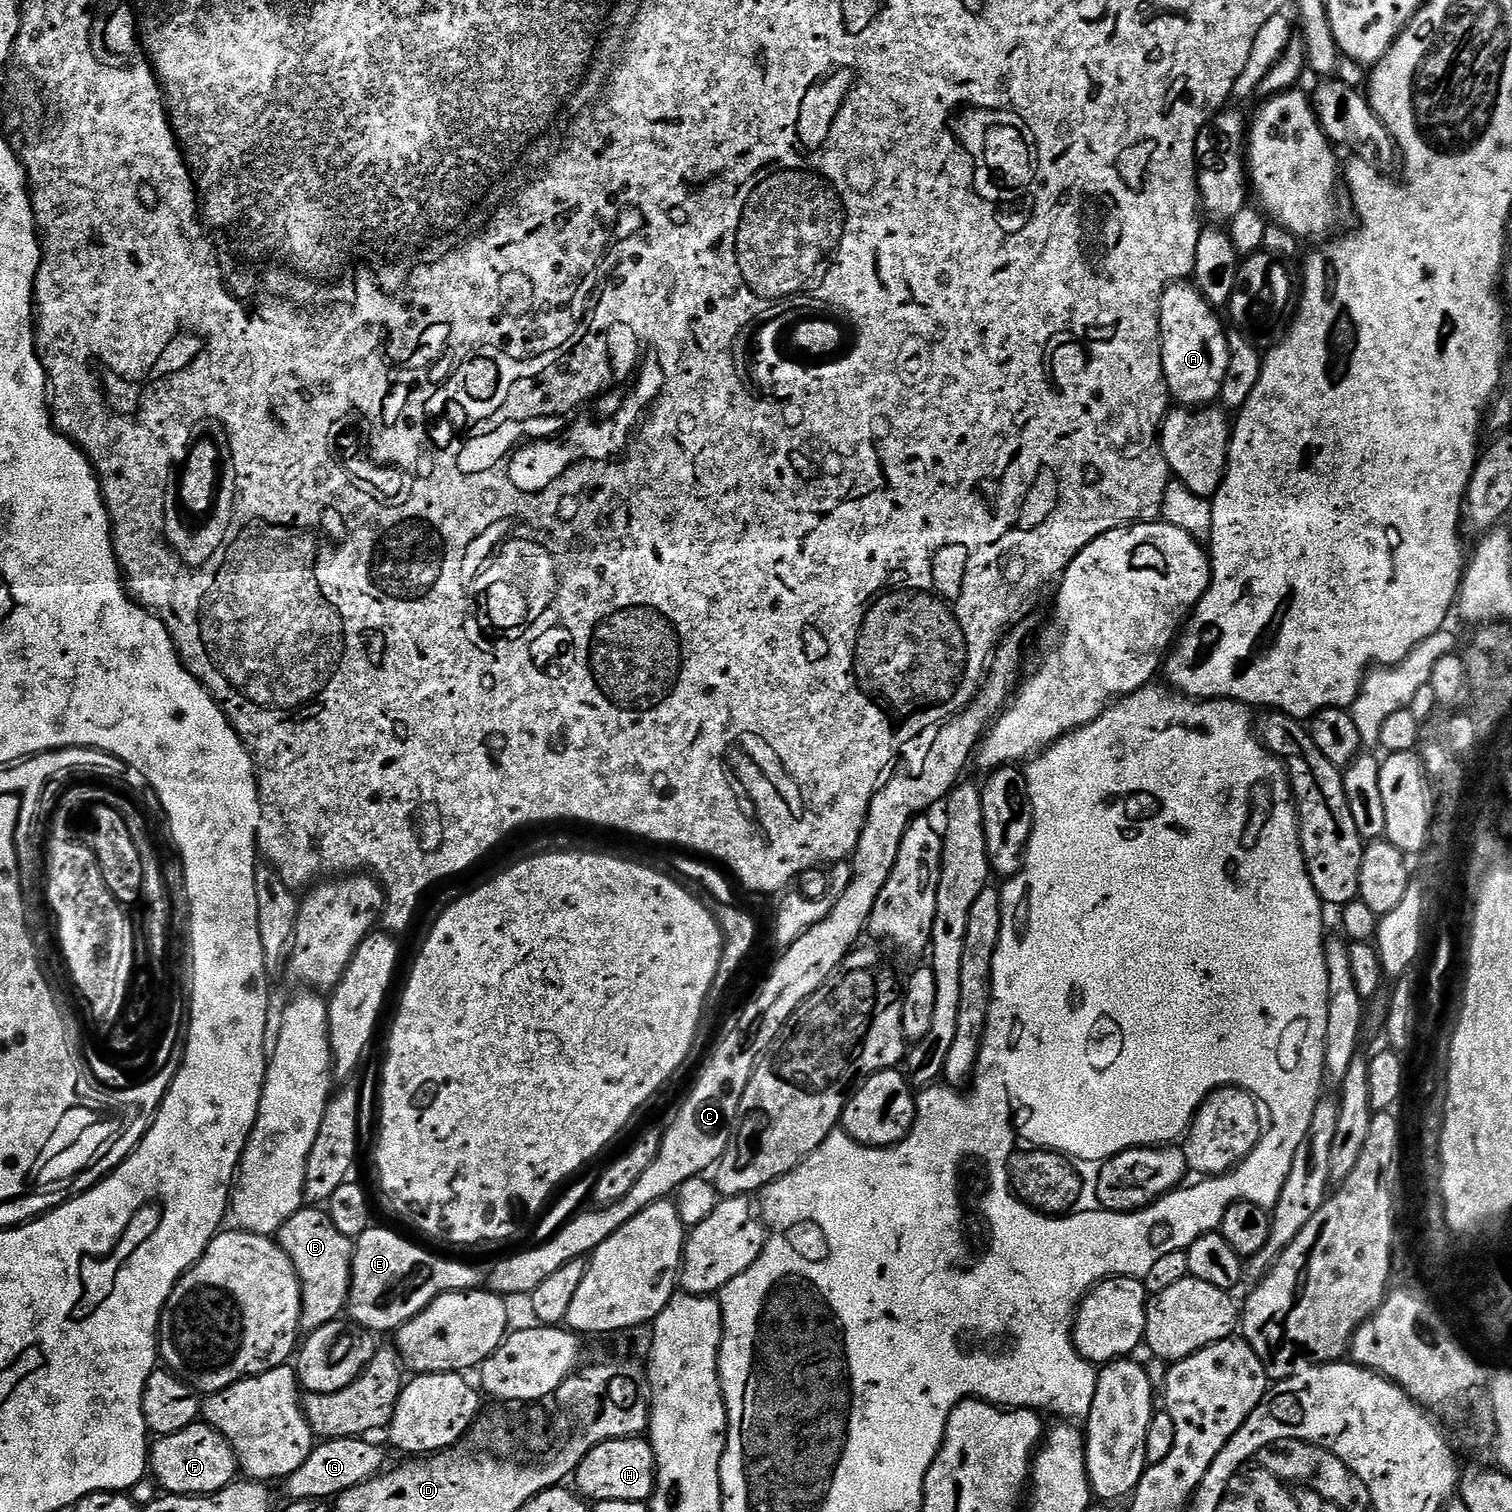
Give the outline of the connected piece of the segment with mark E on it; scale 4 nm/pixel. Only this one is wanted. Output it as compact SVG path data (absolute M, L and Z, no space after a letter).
M373 1226L355 1237L352 1249L352 1289L348 1295L347 1315L353 1324L373 1334L395 1333L410 1318L422 1314L434 1298L447 1292L471 1292L482 1284L482 1272L472 1264L459 1264L435 1256L388 1228Z

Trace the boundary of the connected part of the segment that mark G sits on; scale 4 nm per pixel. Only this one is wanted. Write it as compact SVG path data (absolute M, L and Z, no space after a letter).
M355 1436L337 1440L320 1440L313 1447L310 1458L306 1458L306 1462L302 1462L302 1466L298 1466L298 1470L294 1470L294 1474L286 1478L287 1499L328 1502L346 1490L379 1476L386 1468L384 1452L370 1441L371 1439Z

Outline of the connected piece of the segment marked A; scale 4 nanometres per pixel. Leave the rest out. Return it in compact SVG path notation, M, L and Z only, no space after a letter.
M1180 279L1165 288L1160 299L1160 353L1164 384L1171 399L1180 406L1208 406L1219 397L1222 378L1226 378L1226 366L1230 366L1228 332L1219 320L1217 309L1196 289L1195 283Z

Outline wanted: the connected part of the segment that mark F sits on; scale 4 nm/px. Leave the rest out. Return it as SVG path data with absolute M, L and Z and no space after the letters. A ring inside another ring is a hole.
M197 1422L178 1434L159 1437L150 1448L150 1472L165 1493L174 1496L213 1496L238 1476L236 1455L230 1442L206 1423Z

